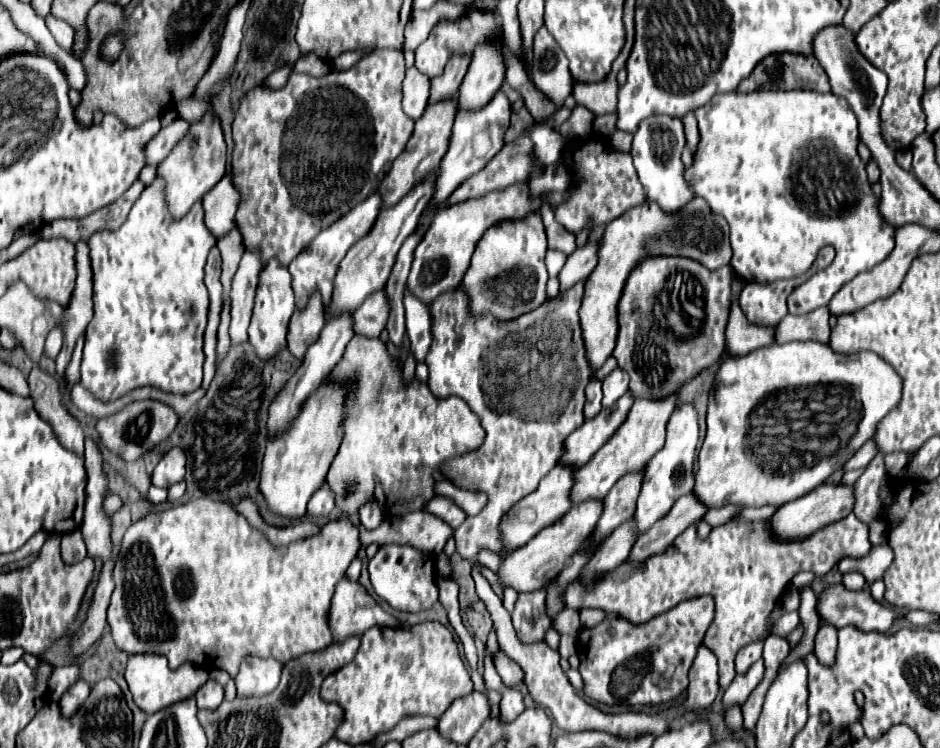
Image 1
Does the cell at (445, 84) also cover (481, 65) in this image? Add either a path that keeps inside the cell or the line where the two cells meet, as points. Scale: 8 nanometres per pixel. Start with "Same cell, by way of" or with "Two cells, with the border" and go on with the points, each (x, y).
Two cells, with the border (456, 98), (458, 89), (460, 88), (462, 81), (464, 80), (464, 75), (466, 75), (466, 73), (468, 72), (468, 67), (471, 63), (471, 56)

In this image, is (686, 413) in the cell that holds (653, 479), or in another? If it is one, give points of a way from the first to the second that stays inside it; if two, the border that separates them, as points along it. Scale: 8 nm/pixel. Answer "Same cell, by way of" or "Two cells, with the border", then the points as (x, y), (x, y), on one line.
Same cell, by way of (659, 476)

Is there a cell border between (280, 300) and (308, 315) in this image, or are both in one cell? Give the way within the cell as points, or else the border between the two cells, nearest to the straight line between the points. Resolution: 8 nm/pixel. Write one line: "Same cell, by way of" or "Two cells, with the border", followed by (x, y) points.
Two cells, with the border (287, 346), (288, 323), (290, 322), (290, 319), (292, 318), (294, 311), (297, 309)

